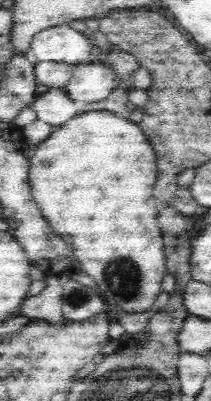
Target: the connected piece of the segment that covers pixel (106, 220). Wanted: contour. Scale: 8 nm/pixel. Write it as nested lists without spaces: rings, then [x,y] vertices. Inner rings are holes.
[[[103,109],[85,111],[60,127],[55,127],[51,136],[45,139],[43,144],[37,145],[35,153],[29,159],[28,183],[31,184],[31,194],[33,194],[39,210],[47,220],[47,224],[51,226],[51,230],[69,244],[69,248],[73,250],[73,256],[83,266],[82,270],[85,270],[95,280],[95,284],[99,287],[97,292],[104,299],[106,305],[119,307],[127,313],[147,311],[162,292],[161,280],[165,276],[166,260],[165,254],[163,254],[163,244],[161,244],[161,230],[157,224],[157,204],[153,200],[153,186],[155,186],[155,178],[157,178],[157,157],[151,143],[139,128],[139,124]],[[139,256],[149,256],[149,264],[145,264],[145,260]]]

